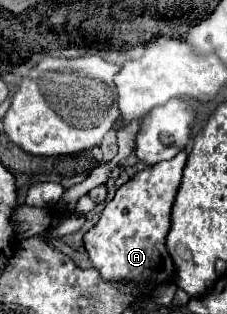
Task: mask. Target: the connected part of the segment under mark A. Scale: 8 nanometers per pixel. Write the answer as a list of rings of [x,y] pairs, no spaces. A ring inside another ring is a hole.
[[[181,151],[169,161],[161,161],[139,171],[133,179],[121,185],[115,197],[105,205],[99,223],[85,233],[85,249],[95,269],[107,281],[137,281],[147,289],[155,283],[171,281],[175,267],[165,249],[165,233],[171,227],[171,207],[179,189],[187,153]]]

